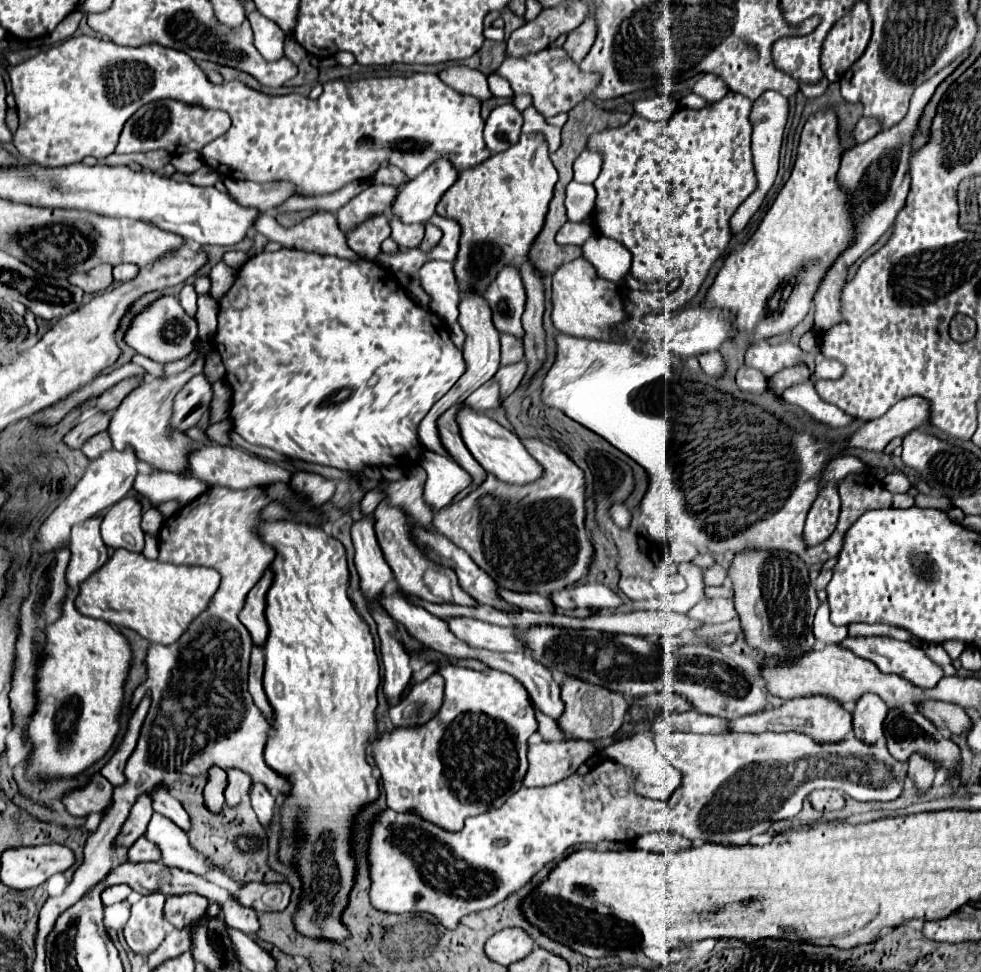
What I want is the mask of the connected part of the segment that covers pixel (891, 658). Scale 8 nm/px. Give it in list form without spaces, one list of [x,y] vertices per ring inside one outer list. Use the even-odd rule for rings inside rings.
[[[847,636],[843,642],[839,642],[839,646],[851,650],[861,658],[871,660],[883,672],[897,672],[899,676],[905,676],[905,680],[911,680],[919,688],[931,688],[943,678],[943,670],[937,664],[933,664],[921,648],[915,648],[909,642],[899,642],[887,636]]]

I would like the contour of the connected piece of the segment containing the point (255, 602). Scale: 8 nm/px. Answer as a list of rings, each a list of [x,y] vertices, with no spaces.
[[[267,570],[263,574],[263,578],[255,584],[255,588],[247,594],[245,606],[239,614],[241,624],[249,630],[253,644],[259,646],[259,648],[265,644],[265,638],[267,638],[267,632],[269,632],[267,622],[265,622],[265,594],[271,586],[271,580],[273,580],[273,574],[271,574],[271,570]]]

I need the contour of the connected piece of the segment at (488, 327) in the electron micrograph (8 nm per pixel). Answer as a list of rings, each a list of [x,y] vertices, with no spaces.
[[[463,290],[461,292],[461,300],[459,300],[459,320],[457,320],[465,332],[465,344],[463,344],[463,358],[467,362],[467,372],[463,378],[457,380],[457,384],[431,408],[431,412],[423,418],[423,422],[419,424],[419,440],[421,444],[431,450],[431,452],[437,452],[437,454],[445,454],[443,452],[443,446],[439,444],[439,434],[437,434],[437,428],[435,428],[435,422],[437,418],[449,410],[451,406],[459,404],[459,402],[465,402],[467,396],[471,392],[475,392],[479,386],[483,386],[485,382],[489,382],[495,372],[499,370],[499,360],[501,360],[501,344],[499,344],[499,332],[493,324],[493,318],[491,318],[491,308],[487,304],[487,300],[477,294],[475,290]]]

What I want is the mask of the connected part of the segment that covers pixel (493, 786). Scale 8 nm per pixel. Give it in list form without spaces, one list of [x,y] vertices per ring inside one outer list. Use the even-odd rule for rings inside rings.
[[[449,660],[443,664],[437,662],[437,674],[445,678],[445,698],[439,712],[421,726],[395,726],[391,732],[383,732],[373,744],[373,760],[381,770],[381,782],[389,808],[397,812],[415,810],[425,820],[455,832],[463,826],[467,816],[477,816],[491,808],[499,808],[513,792],[521,788],[527,772],[527,738],[537,730],[537,726],[527,690],[513,676],[499,670],[479,672],[457,666]]]

